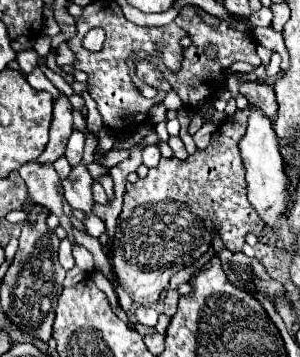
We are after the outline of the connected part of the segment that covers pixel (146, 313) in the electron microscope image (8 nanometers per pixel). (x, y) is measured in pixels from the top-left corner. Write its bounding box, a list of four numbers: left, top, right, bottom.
[135,306,159,326]

